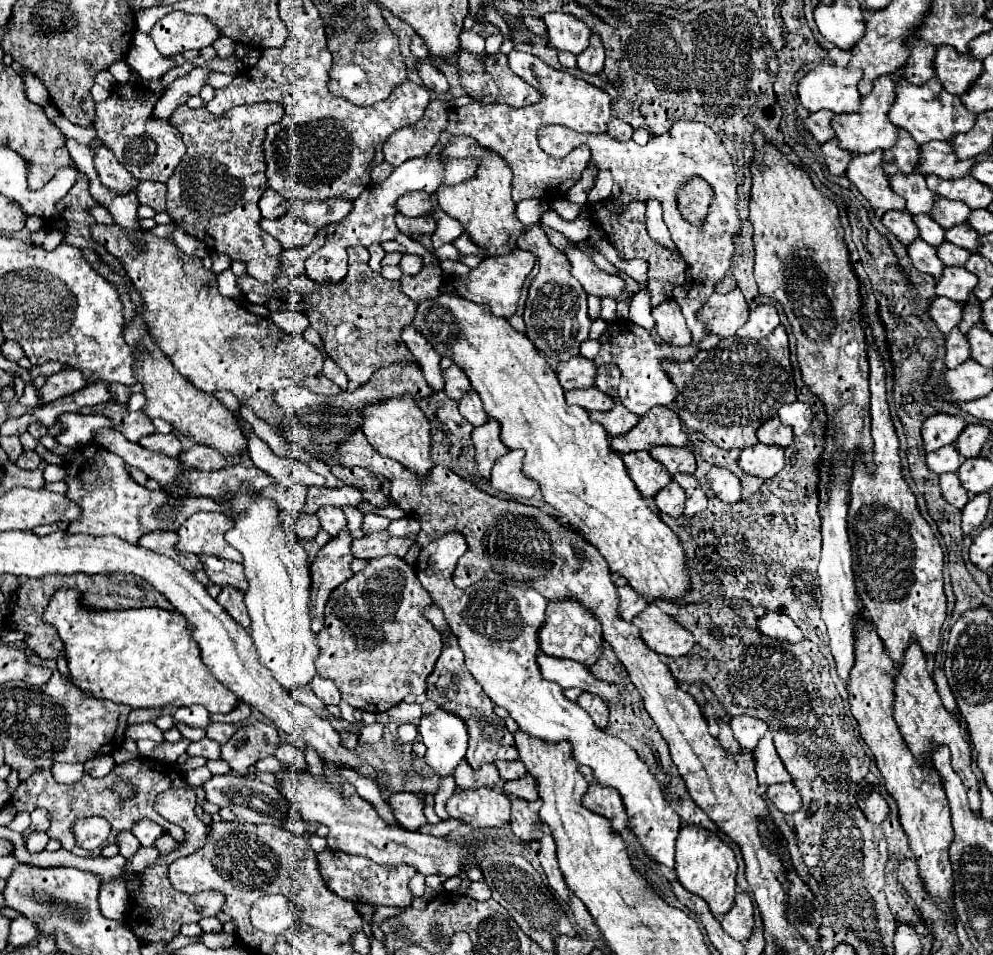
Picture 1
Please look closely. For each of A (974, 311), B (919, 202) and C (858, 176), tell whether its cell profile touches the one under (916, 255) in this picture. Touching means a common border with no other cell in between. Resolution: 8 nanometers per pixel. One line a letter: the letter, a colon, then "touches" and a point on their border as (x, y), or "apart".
A: apart
B: apart
C: apart

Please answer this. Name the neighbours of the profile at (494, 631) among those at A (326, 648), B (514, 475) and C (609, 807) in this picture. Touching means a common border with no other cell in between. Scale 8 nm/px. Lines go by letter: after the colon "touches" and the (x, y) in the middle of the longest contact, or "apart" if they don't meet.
A: touches (422, 584)
B: apart
C: touches (621, 799)

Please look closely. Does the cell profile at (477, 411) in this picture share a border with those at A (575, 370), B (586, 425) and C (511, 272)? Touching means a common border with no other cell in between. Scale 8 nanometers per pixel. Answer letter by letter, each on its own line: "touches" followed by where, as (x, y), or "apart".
A: apart
B: touches (481, 401)
C: apart

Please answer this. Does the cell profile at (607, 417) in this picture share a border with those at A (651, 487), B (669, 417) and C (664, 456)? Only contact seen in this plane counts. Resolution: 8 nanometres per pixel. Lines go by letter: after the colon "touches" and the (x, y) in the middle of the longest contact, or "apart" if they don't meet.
A: apart
B: touches (628, 431)
C: apart

